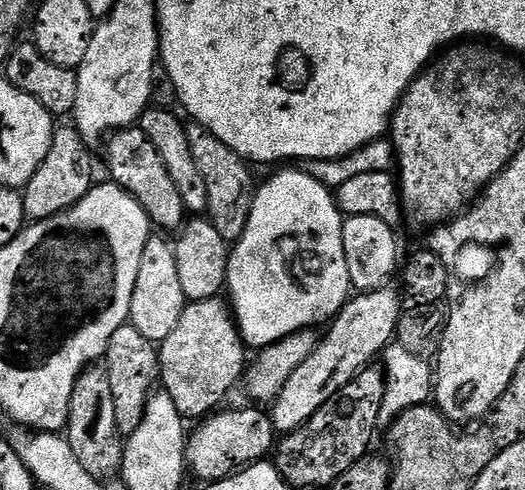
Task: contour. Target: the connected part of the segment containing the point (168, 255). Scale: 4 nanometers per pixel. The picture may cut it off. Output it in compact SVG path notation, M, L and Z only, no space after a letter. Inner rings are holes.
M151 236L148 244L144 244L144 256L140 256L140 272L136 275L136 288L132 291L129 325L134 326L136 332L140 332L140 336L144 336L150 342L161 344L172 333L172 328L176 328L180 321L180 312L184 312L186 304L184 288L180 284L180 271L176 268L173 245L158 236Z

